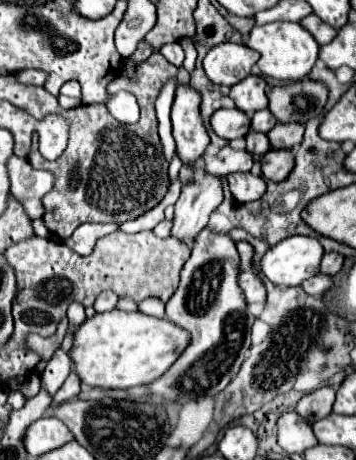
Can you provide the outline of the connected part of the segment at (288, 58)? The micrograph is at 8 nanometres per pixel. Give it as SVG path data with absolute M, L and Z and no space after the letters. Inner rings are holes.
M275 21L267 25L255 25L251 29L251 35L247 39L247 45L261 53L261 59L257 61L263 75L269 75L273 79L281 81L301 81L309 75L311 67L317 61L319 45L313 39L313 35L301 25L291 21Z

